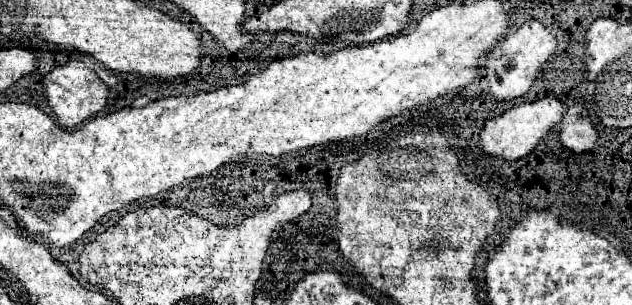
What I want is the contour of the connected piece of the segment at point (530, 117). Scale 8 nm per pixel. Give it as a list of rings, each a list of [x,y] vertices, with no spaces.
[[[547,96],[531,104],[513,106],[505,114],[485,124],[485,128],[481,130],[481,150],[489,156],[499,156],[505,160],[519,160],[537,148],[537,144],[561,122],[563,114],[565,114],[565,106],[555,96]]]

